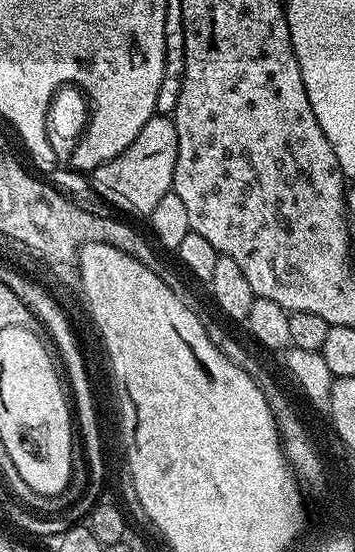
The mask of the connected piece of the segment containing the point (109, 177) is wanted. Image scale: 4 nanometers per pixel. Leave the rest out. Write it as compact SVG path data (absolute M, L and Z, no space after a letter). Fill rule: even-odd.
M154 115L141 126L141 134L129 142L127 149L121 154L117 154L109 162L91 169L89 179L91 188L107 204L112 204L115 208L120 208L123 212L128 212L131 216L150 217L153 206L165 198L165 194L172 191L173 170L177 166L177 126L171 116Z

